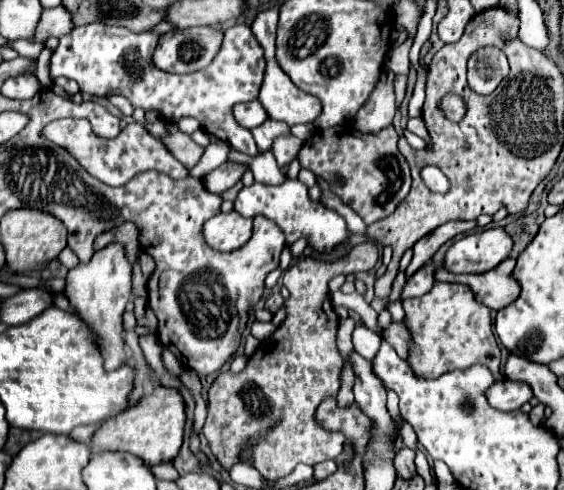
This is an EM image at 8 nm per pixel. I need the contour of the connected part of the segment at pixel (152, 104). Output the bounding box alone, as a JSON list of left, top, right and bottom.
[49,24,265,156]

